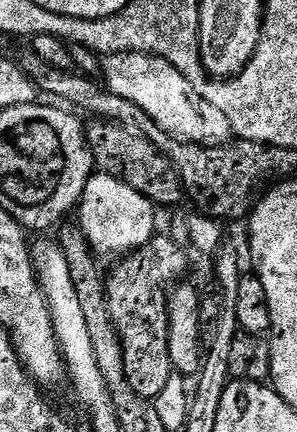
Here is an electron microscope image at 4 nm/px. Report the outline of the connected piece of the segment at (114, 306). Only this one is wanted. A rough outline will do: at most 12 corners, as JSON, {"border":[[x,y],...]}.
{"border":[[162,233],[106,279],[132,389],[168,385],[186,255]]}

